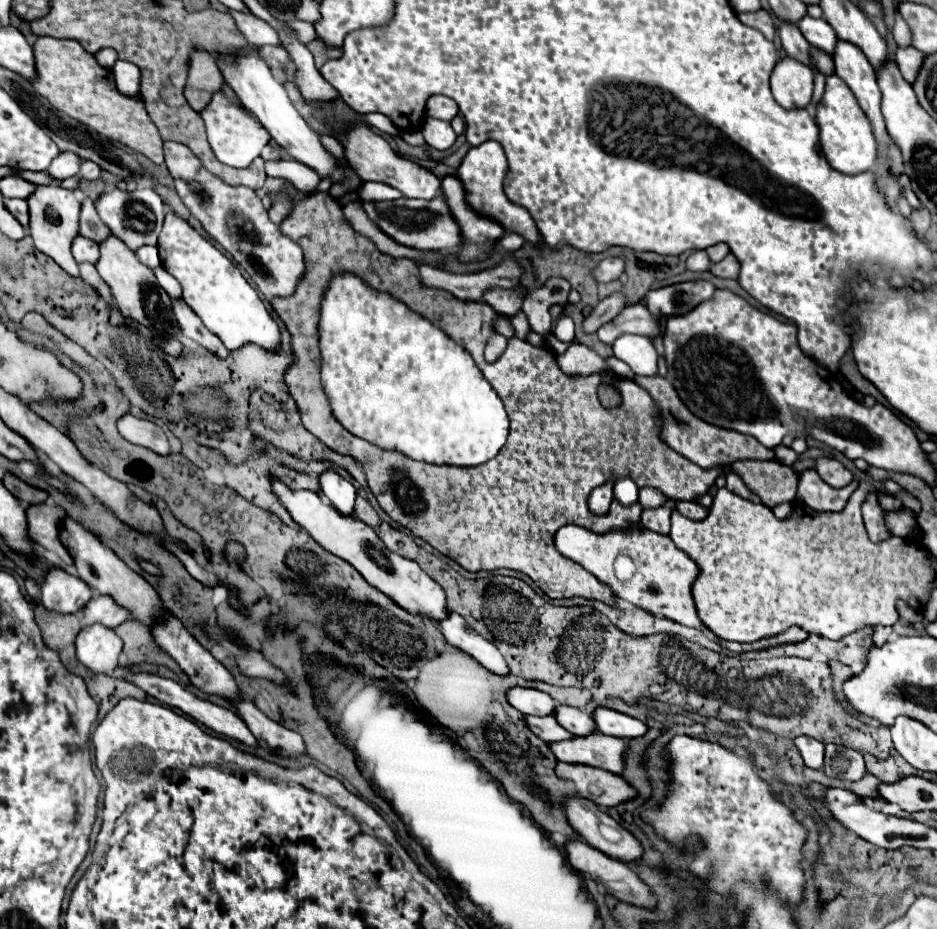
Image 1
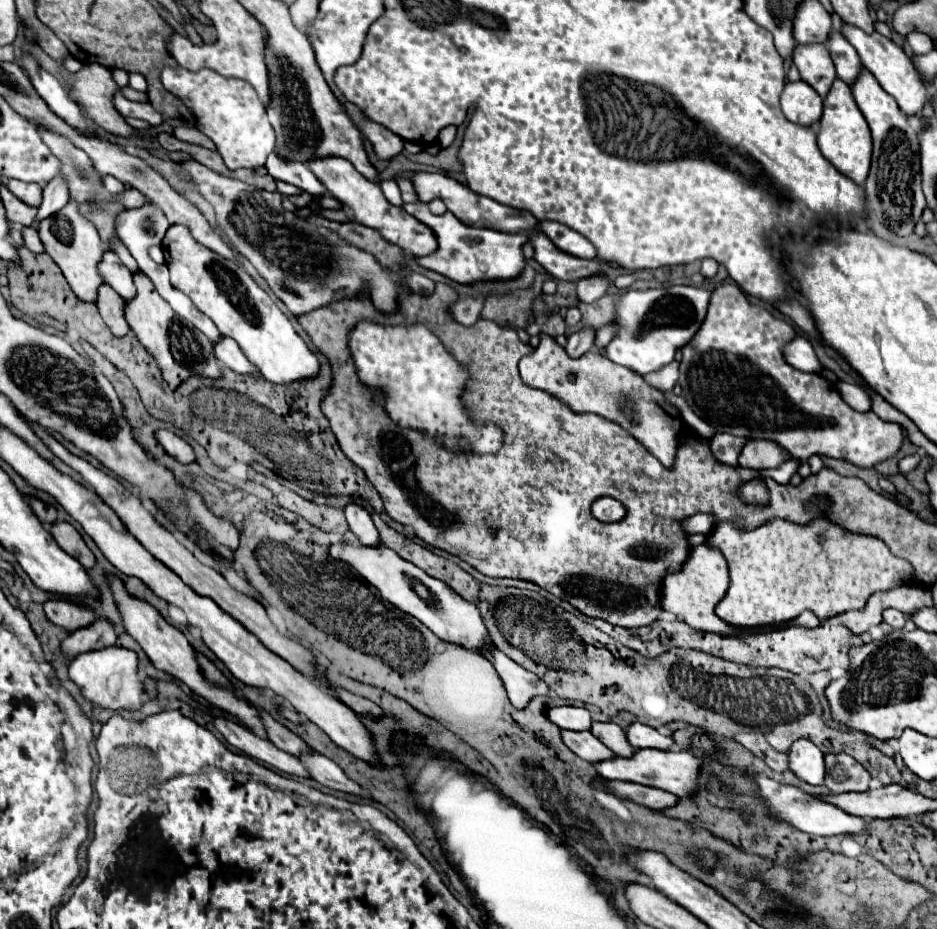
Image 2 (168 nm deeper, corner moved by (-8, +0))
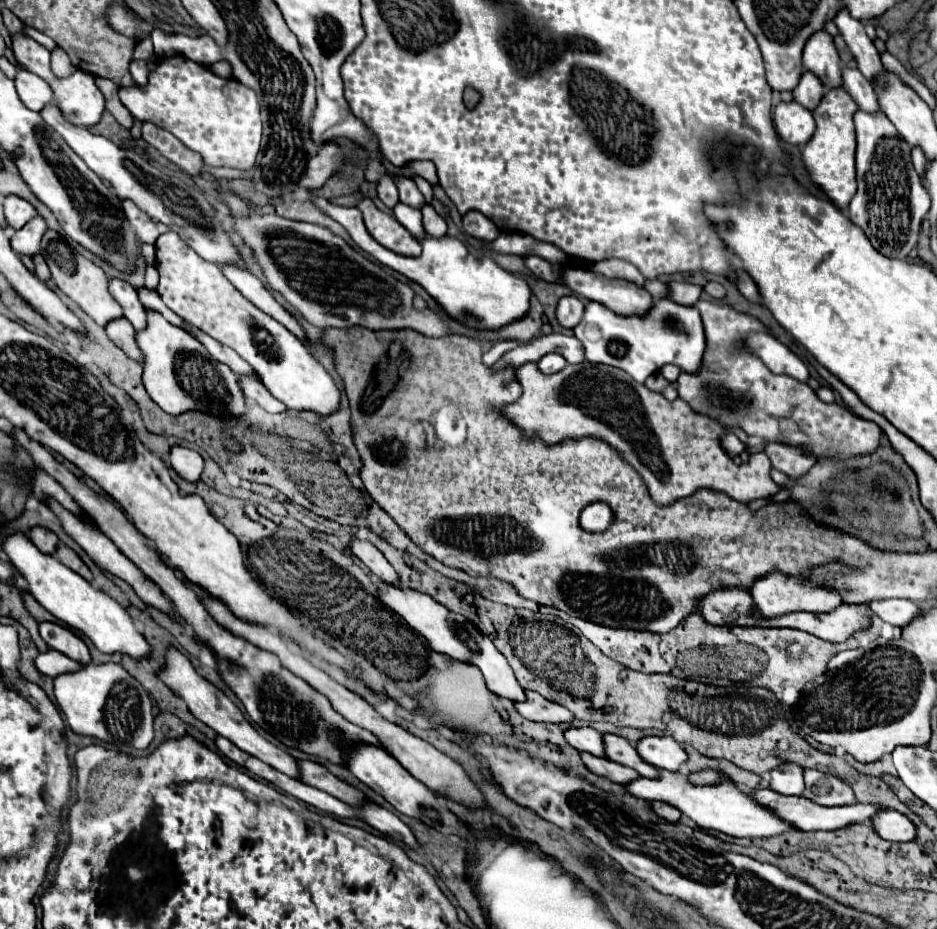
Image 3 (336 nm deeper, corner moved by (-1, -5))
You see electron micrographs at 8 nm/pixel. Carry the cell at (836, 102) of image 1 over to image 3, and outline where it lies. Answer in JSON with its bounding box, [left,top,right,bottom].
[803,88,857,210]

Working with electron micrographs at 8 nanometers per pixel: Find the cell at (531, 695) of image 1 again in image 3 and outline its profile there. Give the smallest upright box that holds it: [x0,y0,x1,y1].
[565,726,605,756]

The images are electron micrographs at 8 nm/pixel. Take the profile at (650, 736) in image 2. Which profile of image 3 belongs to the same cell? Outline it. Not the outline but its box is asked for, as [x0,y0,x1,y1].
[635,736,687,770]

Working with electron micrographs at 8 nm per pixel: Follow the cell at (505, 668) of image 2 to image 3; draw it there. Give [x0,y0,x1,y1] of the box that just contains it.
[513,690,573,722]

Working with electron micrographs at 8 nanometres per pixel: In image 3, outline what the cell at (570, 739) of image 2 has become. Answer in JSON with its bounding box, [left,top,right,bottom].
[579,752,639,784]

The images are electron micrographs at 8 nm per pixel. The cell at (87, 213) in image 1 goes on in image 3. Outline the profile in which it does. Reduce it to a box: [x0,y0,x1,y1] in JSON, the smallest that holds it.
[137,286,183,328]

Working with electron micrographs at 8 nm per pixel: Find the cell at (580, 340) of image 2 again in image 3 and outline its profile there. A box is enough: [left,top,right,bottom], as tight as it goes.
[539,354,567,374]

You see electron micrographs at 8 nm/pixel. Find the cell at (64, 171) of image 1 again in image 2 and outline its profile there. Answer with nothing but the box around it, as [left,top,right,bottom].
[32,177,68,227]

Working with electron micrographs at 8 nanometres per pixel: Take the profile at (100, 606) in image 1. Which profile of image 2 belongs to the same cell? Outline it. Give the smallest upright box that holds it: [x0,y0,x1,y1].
[60,621,116,661]

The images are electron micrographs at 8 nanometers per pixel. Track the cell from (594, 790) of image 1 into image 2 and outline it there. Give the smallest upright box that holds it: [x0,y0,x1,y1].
[606,781,678,811]

